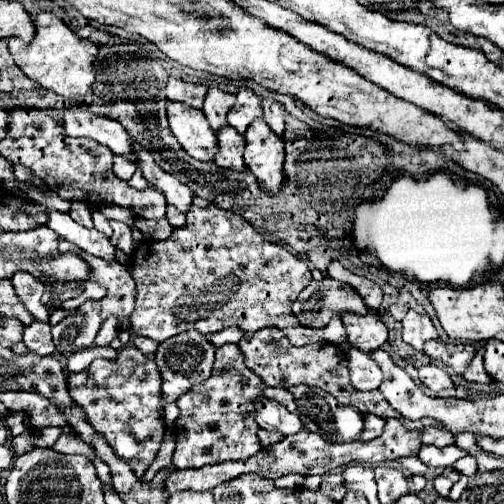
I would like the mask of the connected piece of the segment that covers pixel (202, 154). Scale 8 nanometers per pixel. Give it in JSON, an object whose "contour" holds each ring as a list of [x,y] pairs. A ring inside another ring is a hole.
{"contour":[[[167,101],[167,117],[169,117],[169,127],[171,133],[177,137],[177,141],[181,143],[181,147],[199,161],[211,161],[213,155],[217,153],[217,137],[215,131],[211,131],[211,127],[207,127],[207,117],[203,115],[203,111],[195,111],[195,107],[187,107],[185,103],[175,103],[175,101]]]}

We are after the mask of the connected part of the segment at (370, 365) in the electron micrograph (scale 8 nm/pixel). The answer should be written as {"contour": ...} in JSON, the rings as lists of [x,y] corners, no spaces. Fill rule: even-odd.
{"contour":[[[349,349],[347,351],[349,359],[349,373],[351,373],[351,385],[361,391],[371,391],[377,389],[381,383],[381,369],[373,359],[369,359],[367,353],[359,349]]]}

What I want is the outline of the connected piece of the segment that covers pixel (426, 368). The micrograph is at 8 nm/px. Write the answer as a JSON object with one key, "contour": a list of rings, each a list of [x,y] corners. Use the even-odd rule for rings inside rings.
{"contour":[[[423,365],[423,367],[419,367],[417,371],[419,371],[421,383],[423,383],[427,389],[435,391],[435,393],[453,387],[451,375],[449,375],[445,369],[441,369],[441,367],[435,367],[435,365]]]}

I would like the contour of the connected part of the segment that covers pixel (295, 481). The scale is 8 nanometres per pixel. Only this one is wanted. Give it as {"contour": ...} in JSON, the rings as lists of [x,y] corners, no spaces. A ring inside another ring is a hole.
{"contour":[[[289,474],[275,481],[275,487],[290,489],[301,484],[302,476],[299,474]]]}

